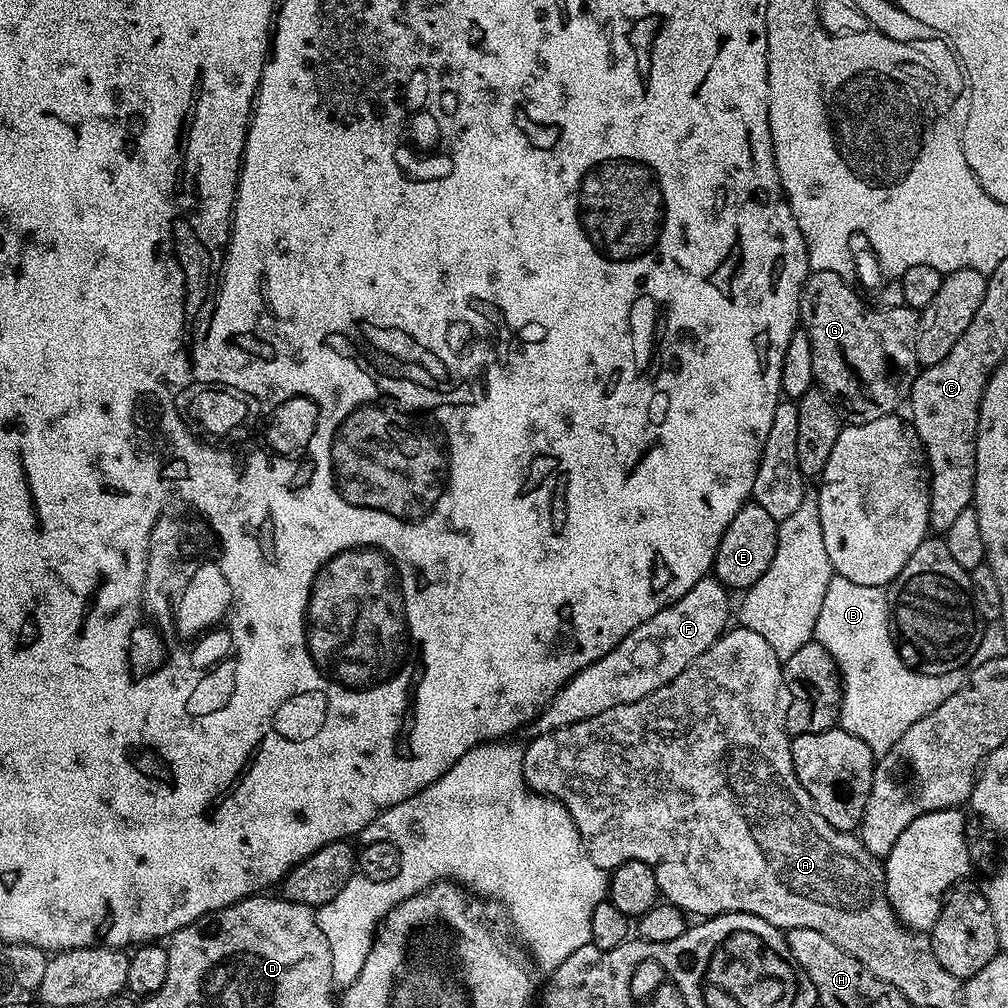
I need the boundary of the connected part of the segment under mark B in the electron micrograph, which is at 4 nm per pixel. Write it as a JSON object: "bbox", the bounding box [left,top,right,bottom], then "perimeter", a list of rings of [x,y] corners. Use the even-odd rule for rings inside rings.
{"bbox":[814,574,968,758],"perimeter":[[[837,574],[833,575],[830,586],[826,586],[814,640],[834,657],[840,669],[839,727],[854,734],[854,738],[862,738],[876,758],[885,756],[914,722],[938,710],[950,694],[968,681],[967,667],[937,676],[928,676],[915,667],[907,668],[890,627],[887,591],[880,586],[858,585]]]}

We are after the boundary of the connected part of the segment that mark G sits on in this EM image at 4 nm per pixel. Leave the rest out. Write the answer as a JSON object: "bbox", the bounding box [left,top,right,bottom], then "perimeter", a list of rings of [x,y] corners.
{"bbox":[800,270,920,420],"perimeter":[[[822,270],[821,272],[809,271],[804,289],[800,295],[800,324],[802,331],[810,338],[810,346],[814,350],[814,381],[823,391],[829,396],[835,398],[841,405],[849,404],[854,411],[857,412],[857,417],[864,420],[873,420],[874,418],[882,418],[883,416],[891,416],[897,411],[896,408],[900,403],[907,401],[912,395],[912,384],[916,381],[918,375],[918,361],[916,358],[916,332],[920,329],[920,318],[915,308],[907,306],[902,308],[867,308],[864,305],[864,300],[858,293],[852,289],[853,285],[842,279],[838,274],[834,274],[830,270]]]}

